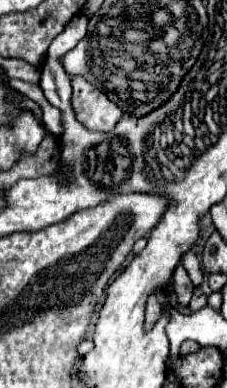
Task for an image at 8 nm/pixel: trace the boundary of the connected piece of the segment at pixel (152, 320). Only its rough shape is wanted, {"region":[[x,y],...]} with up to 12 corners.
{"region":[[156,294],[148,296],[144,330],[152,326],[162,316],[162,302]]}

